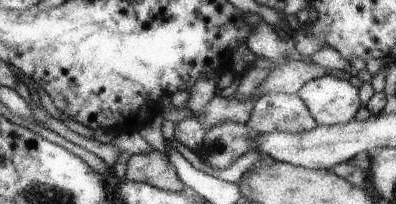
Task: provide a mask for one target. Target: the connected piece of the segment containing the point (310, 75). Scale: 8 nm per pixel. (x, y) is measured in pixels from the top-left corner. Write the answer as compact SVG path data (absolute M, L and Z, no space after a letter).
M299 56L295 60L286 61L283 65L276 65L273 70L270 70L268 78L258 90L294 94L307 82L320 78L326 73L327 69L324 67L316 63L305 63Z

